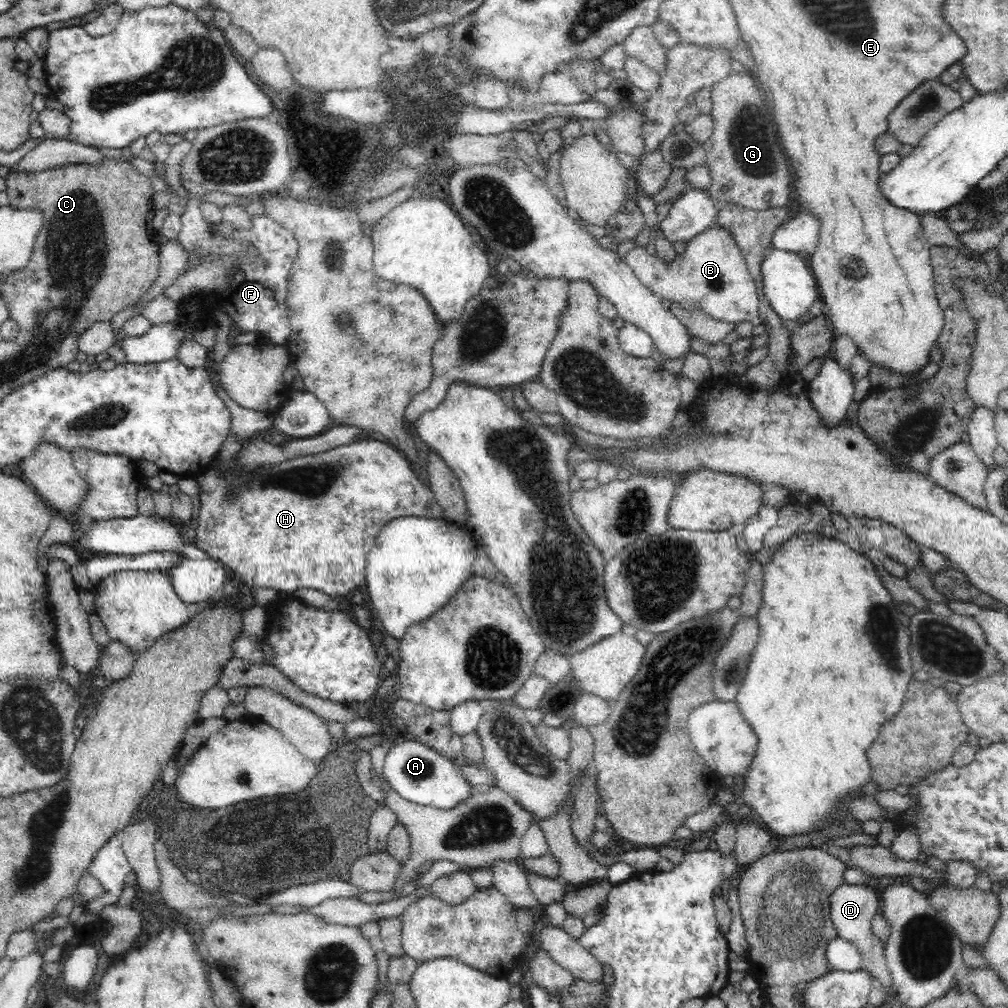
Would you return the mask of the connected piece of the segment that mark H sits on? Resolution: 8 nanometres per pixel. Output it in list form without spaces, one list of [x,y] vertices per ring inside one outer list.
[[[378,436],[365,437],[350,444],[332,448],[326,452],[318,454],[299,456],[290,460],[283,460],[277,463],[268,463],[255,468],[249,475],[240,471],[236,465],[224,465],[222,463],[212,462],[205,470],[194,476],[196,486],[198,487],[198,524],[194,528],[193,545],[200,551],[204,552],[210,559],[220,562],[220,565],[226,566],[228,571],[234,576],[242,578],[246,584],[256,588],[274,588],[278,592],[293,593],[300,588],[310,588],[310,590],[320,590],[328,596],[342,596],[347,592],[354,591],[365,582],[366,556],[374,546],[375,540],[380,530],[391,522],[400,517],[419,516],[430,519],[438,519],[442,516],[442,509],[436,503],[436,498],[432,495],[432,490],[428,489],[414,475],[408,465],[409,462],[397,450],[382,444],[384,439]]]

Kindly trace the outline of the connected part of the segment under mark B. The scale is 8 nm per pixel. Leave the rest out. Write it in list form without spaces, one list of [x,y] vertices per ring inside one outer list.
[[[718,222],[690,240],[682,256],[677,256],[671,265],[664,265],[640,246],[630,250],[625,261],[640,281],[661,299],[670,299],[686,309],[702,307],[712,318],[727,323],[752,322],[756,325],[761,322],[756,281],[750,274],[732,231]]]

